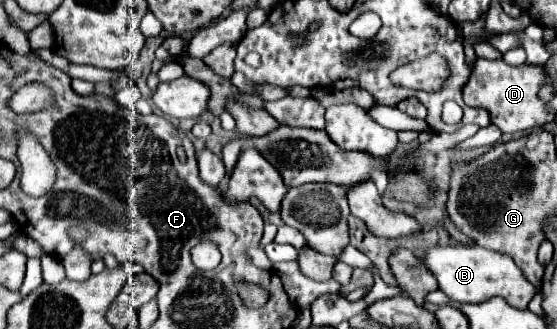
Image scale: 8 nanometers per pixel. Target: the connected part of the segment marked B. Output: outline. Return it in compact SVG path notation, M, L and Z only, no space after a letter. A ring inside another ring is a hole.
M458 245L458 247L434 247L422 253L422 259L426 267L434 273L434 277L440 283L440 289L456 303L482 303L490 297L504 297L510 305L516 305L518 309L526 309L532 297L536 295L536 287L526 281L522 269L514 263L510 255L482 249L482 247L470 247L470 245Z

